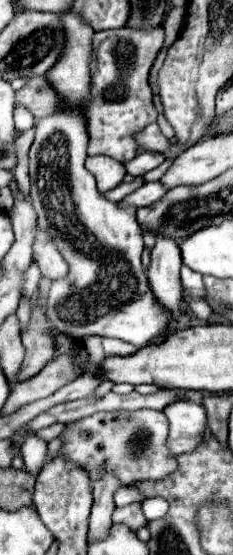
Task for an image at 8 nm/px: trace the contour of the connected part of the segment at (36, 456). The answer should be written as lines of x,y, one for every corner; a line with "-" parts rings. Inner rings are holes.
29,436
21,446
21,458
25,462
25,470
31,476
37,476
47,462
47,444
41,444
37,436

